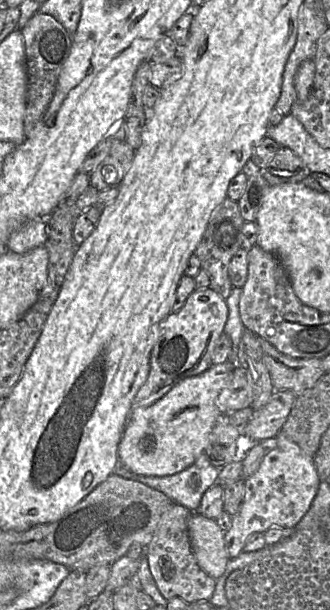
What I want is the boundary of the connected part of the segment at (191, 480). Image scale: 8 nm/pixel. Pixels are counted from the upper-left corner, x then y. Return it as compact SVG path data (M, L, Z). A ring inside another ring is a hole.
M203 452L196 461L185 470L169 476L136 476L136 481L164 493L172 502L178 503L191 512L197 511L204 493L216 484L220 469L213 466Z

